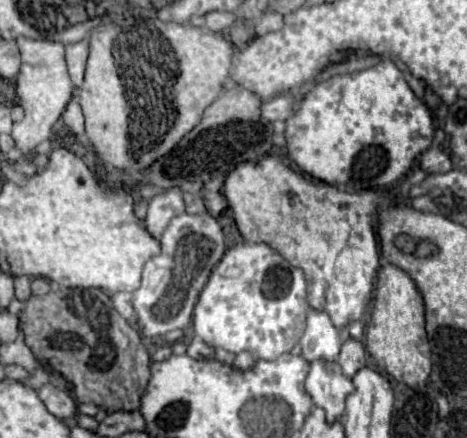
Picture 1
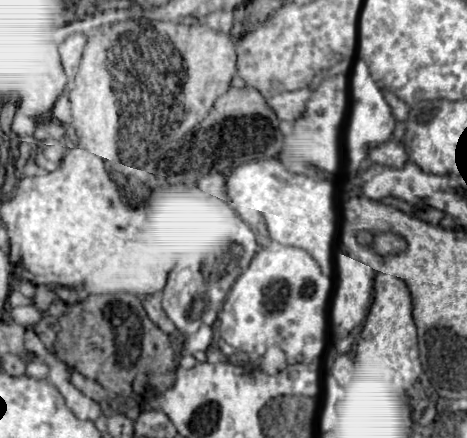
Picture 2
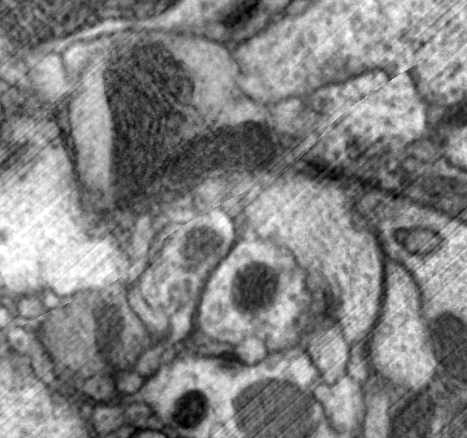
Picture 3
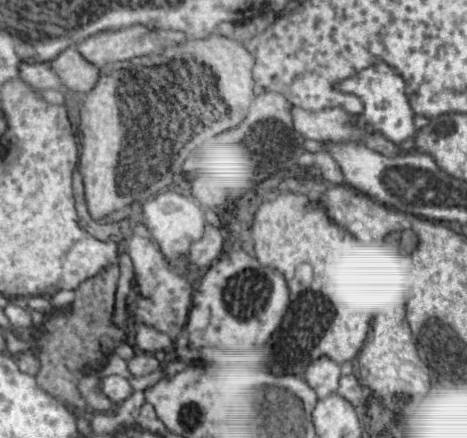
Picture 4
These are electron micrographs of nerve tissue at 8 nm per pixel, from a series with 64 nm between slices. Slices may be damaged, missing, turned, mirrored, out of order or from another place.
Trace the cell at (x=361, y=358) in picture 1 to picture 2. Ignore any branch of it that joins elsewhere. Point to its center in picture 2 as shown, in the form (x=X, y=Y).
(x=345, y=369)

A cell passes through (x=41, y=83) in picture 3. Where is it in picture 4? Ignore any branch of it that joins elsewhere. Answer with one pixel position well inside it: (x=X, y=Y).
(x=77, y=75)

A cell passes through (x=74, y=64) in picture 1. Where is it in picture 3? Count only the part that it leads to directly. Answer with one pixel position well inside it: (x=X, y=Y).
(x=76, y=57)

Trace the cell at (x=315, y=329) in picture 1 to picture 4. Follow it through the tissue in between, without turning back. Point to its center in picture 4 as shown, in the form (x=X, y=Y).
(x=323, y=376)

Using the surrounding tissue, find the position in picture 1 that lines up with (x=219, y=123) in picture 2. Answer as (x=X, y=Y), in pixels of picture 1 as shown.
(x=222, y=126)

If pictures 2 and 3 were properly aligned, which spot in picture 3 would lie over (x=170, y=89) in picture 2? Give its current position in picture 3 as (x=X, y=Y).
(x=166, y=98)

